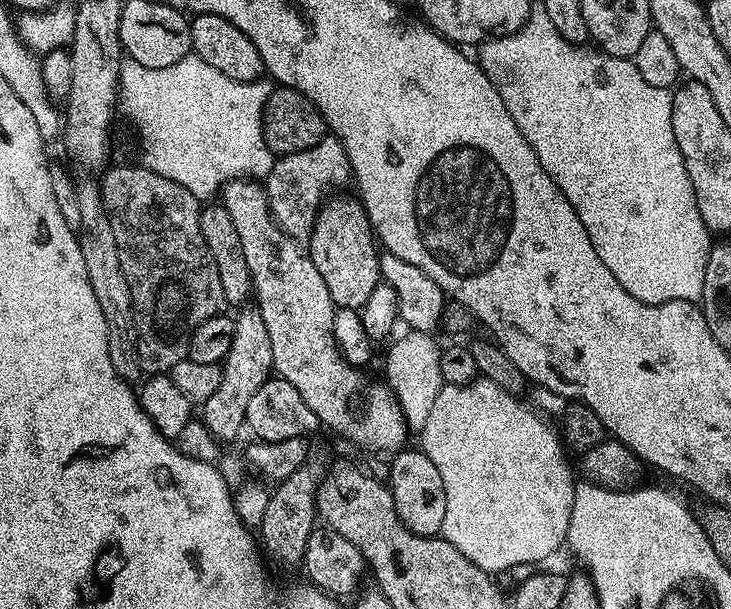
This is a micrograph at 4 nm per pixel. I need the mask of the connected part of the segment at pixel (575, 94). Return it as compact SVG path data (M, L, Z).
M536 10L524 21L517 32L496 34L479 45L478 63L484 73L496 84L498 94L502 94L502 102L506 110L510 110L510 118L522 130L522 138L530 142L538 162L542 162L542 170L550 174L550 178L562 190L562 194L570 202L570 206L578 214L594 250L598 250L598 258L606 262L606 270L618 278L618 282L634 298L644 304L665 304L671 300L699 301L702 294L702 282L706 278L706 258L710 247L710 233L702 222L702 214L698 210L698 202L694 198L694 186L690 182L690 174L686 174L686 166L682 154L678 150L678 142L674 138L672 125L672 92L669 89L658 89L650 86L638 72L638 66L623 56L611 56L601 52L595 46L581 46L566 42L558 30L554 30L554 22L546 18L543 10Z

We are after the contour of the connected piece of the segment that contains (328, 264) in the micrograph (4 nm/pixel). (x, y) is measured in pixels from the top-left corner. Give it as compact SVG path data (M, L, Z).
M344 194L333 195L320 205L320 213L316 215L312 233L306 241L306 251L318 274L322 274L322 282L326 282L326 290L330 290L330 298L337 309L360 310L376 284L381 283L381 253L364 205L355 195L340 195Z

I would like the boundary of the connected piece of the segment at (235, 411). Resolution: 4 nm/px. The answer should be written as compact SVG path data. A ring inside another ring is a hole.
M244 306L234 316L234 342L230 342L230 354L222 362L220 373L222 382L218 382L218 390L206 398L202 405L202 421L209 428L210 434L219 442L232 440L241 431L245 431L246 406L250 398L273 375L274 354L270 350L270 334L266 330L266 322L262 322L262 314L255 306Z

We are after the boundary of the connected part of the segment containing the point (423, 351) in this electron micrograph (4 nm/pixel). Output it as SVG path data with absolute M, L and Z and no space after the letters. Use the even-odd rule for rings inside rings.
M405 331L388 350L385 379L403 410L409 429L420 431L426 424L427 415L444 385L441 370L441 347L431 333Z

